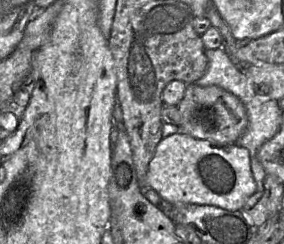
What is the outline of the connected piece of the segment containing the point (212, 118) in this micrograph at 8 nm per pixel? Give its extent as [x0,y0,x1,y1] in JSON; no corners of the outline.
[177,84,248,144]

